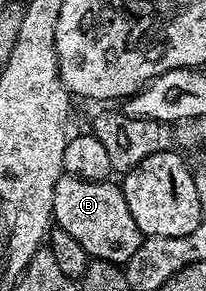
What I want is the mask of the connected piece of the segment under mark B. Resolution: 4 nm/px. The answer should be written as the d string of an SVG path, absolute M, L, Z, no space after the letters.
M61 176L53 187L53 221L58 228L69 231L77 243L96 261L125 263L145 240L125 203L125 195L114 180L86 181L76 177Z

